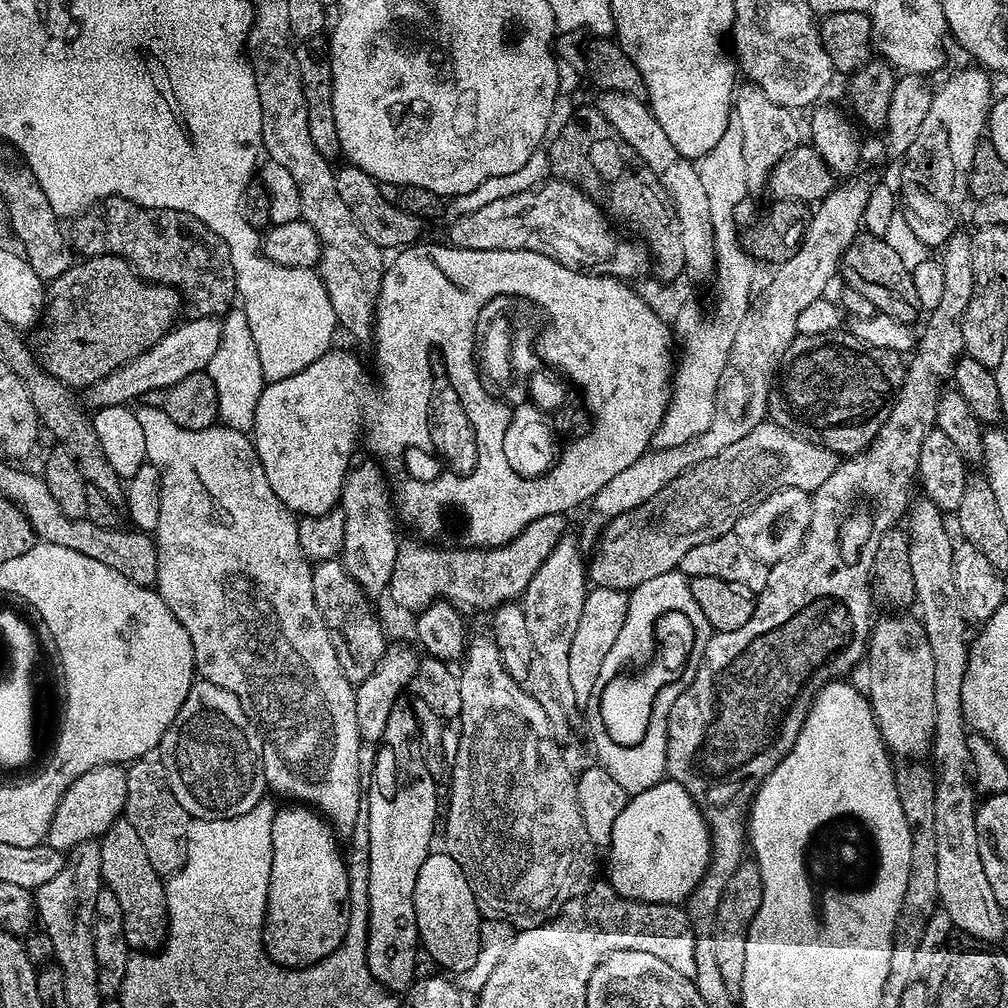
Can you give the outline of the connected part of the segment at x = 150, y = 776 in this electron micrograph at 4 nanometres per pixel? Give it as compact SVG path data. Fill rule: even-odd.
M141 758L127 765L126 806L123 815L134 826L138 838L142 838L142 846L146 846L146 854L154 870L162 878L173 876L184 864L188 853L188 811L174 798L174 790L170 790L170 782L166 778L166 766L158 758Z

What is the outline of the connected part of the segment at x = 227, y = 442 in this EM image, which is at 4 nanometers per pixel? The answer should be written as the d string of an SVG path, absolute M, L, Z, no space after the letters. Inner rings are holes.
M144 404L135 409L138 423L142 425L142 435L146 441L147 463L161 475L161 510L158 526L154 531L156 553L158 554L158 574L156 576L214 576L216 580L250 580L250 578L312 578L313 565L305 556L298 542L298 520L274 494L266 474L262 470L260 453L256 452L253 441L247 435L227 426L213 426L202 430L186 430L178 426L162 410Z

